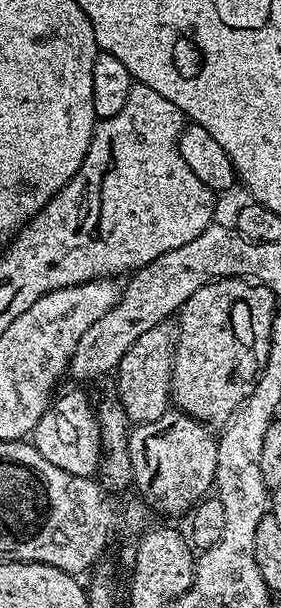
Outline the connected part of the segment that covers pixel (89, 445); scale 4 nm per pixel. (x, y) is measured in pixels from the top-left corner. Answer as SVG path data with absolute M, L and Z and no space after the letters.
M68 391L64 396L53 398L48 404L46 413L34 425L30 436L33 447L58 469L78 477L92 477L100 470L100 426L96 420L96 409L93 400L88 400L84 391Z

